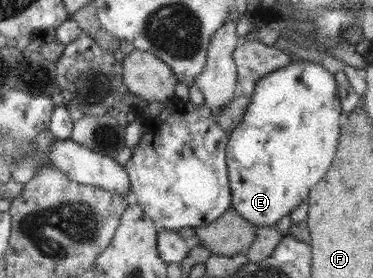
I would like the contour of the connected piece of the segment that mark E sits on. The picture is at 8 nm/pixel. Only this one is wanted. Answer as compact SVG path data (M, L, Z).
M309 60L291 61L291 63L283 66L281 69L268 73L261 77L261 79L258 79L252 96L250 97L249 105L246 107L243 121L239 123L238 127L235 127L235 131L231 132L227 140L226 164L232 195L232 207L239 212L239 215L241 215L243 219L246 219L249 223L257 227L271 226L276 224L282 217L285 217L285 215L289 215L300 203L307 201L307 197L310 197L310 192L316 183L327 179L327 171L329 171L337 151L343 117L341 100L338 96L337 82L334 74L330 73L318 63Z

